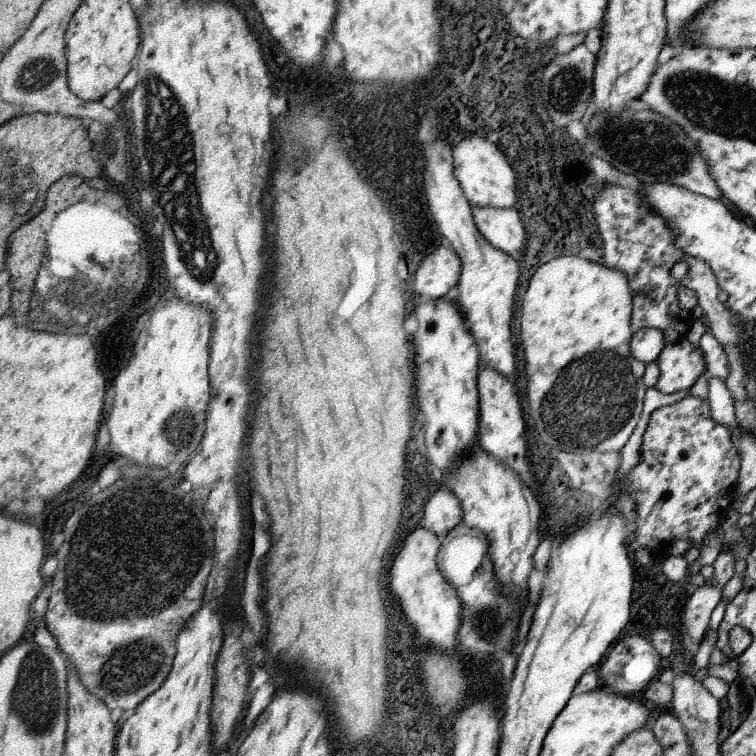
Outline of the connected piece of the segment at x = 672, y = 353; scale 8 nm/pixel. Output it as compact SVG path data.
M687 340L663 348L657 366L661 366L661 380L657 380L655 390L661 394L689 390L699 380L699 376L705 374L705 360L701 350Z

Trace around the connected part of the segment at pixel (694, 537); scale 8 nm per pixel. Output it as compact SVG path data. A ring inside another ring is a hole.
M687 396L671 406L657 408L647 422L643 432L643 446L639 446L639 462L623 476L623 490L633 502L635 512L631 518L633 534L629 548L633 554L643 548L651 552L653 562L663 562L667 556L685 556L689 548L703 546L703 538L721 526L725 514L733 510L735 496L739 494L737 478L741 468L739 450L733 448L729 430L723 424L717 424L709 414L707 400Z

